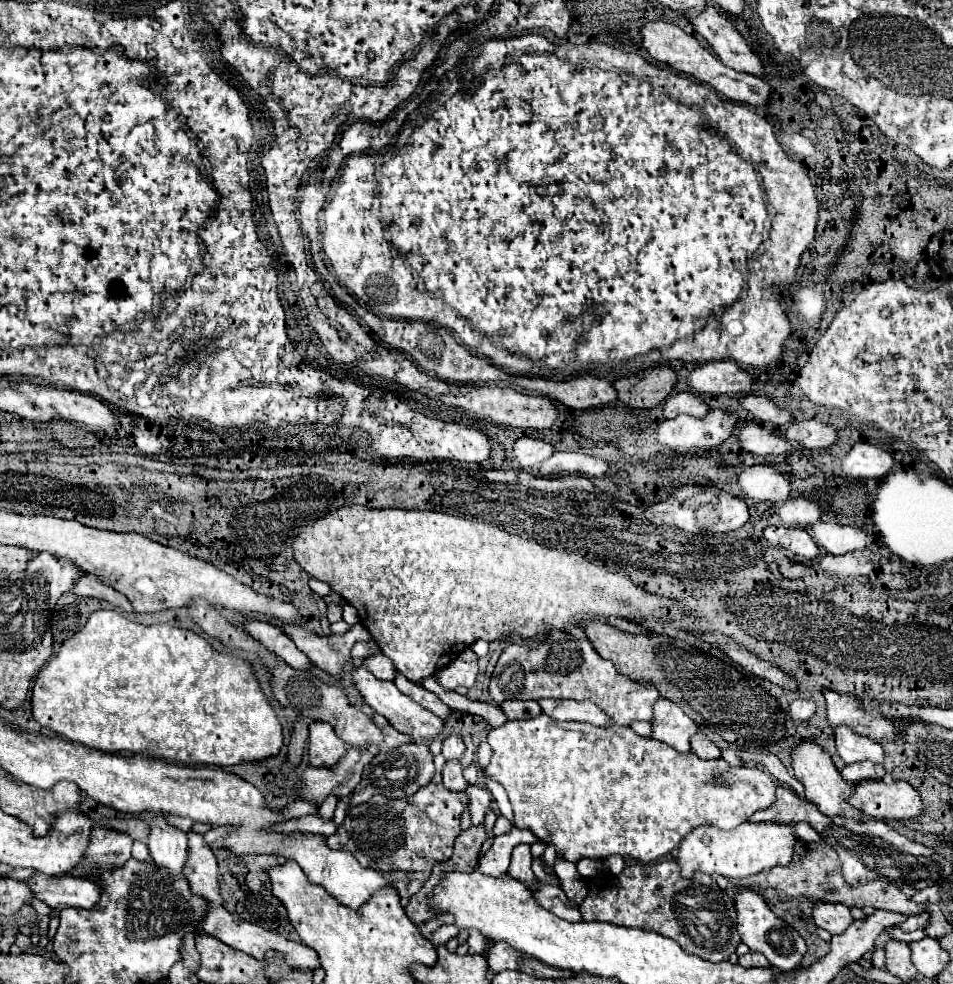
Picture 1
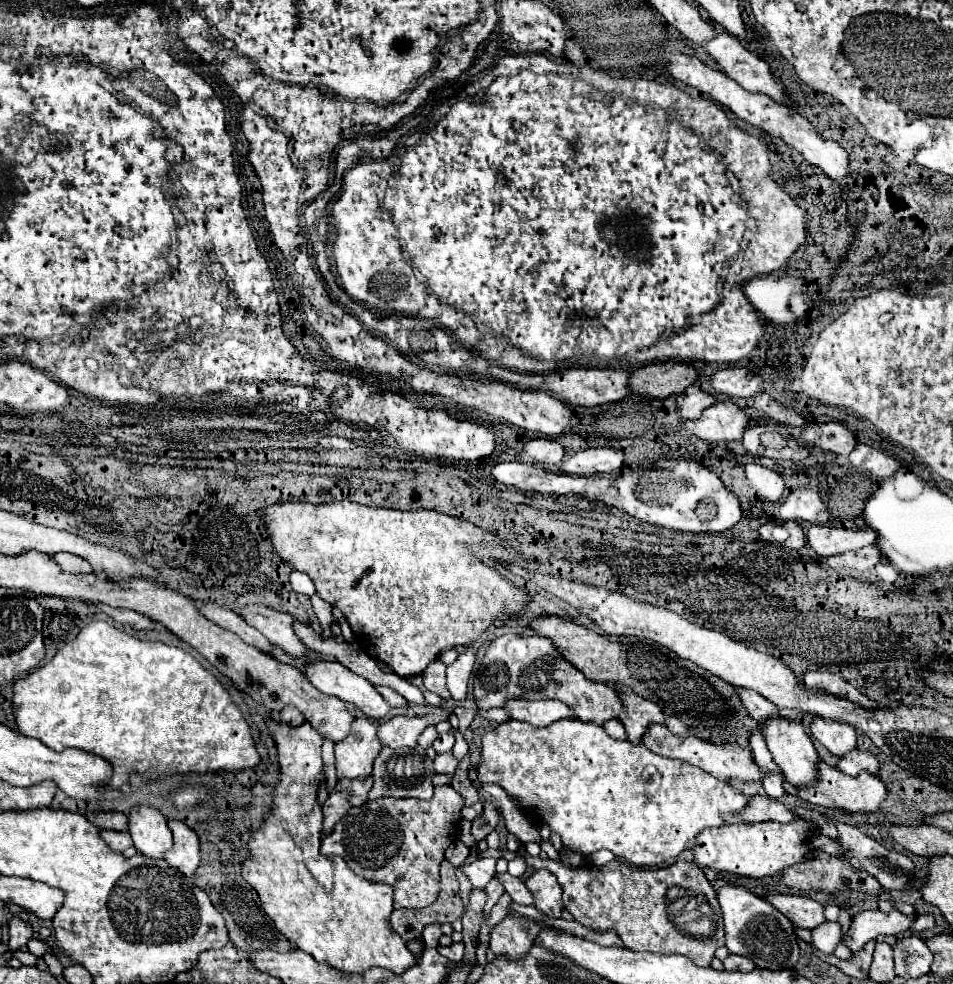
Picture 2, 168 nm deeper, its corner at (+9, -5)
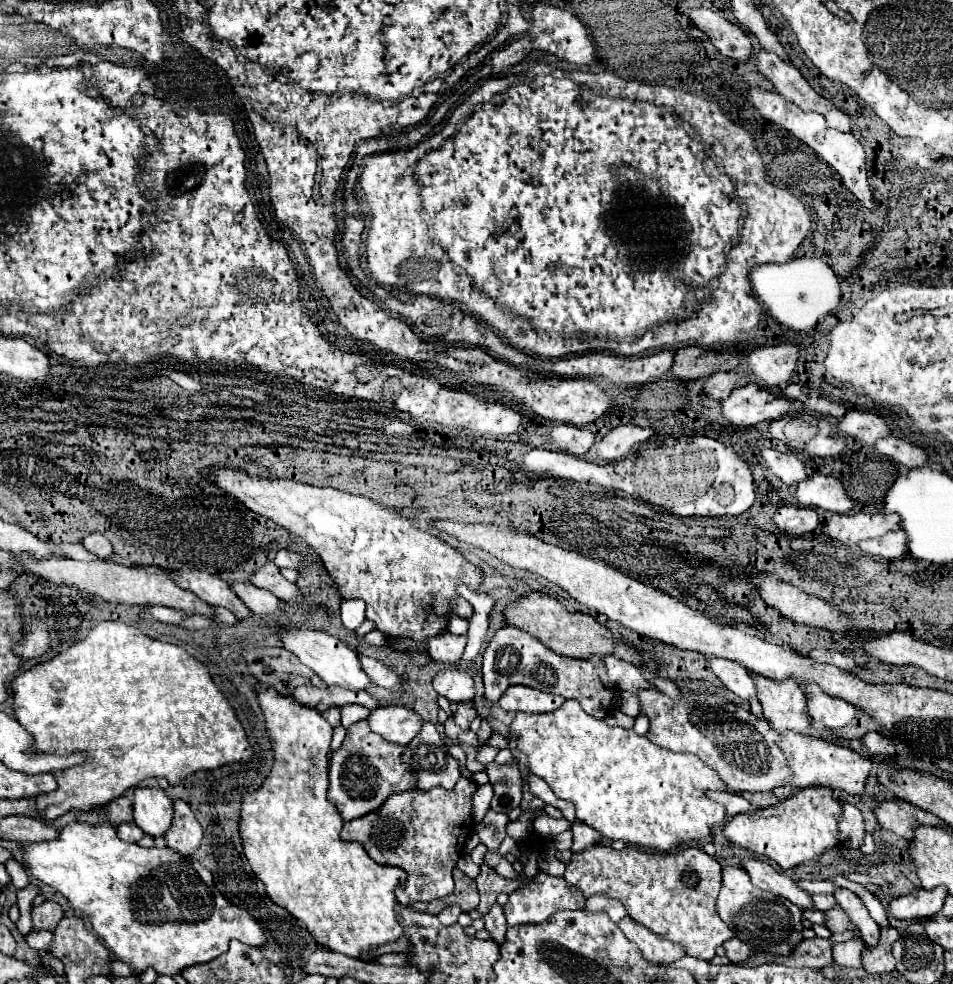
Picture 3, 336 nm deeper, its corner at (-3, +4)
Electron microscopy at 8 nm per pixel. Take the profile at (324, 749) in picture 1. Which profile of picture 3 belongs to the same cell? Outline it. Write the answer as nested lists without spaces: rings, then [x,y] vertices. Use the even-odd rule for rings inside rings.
[[[258,687],[258,705],[266,719],[274,765],[262,787],[242,797],[238,831],[252,871],[264,883],[268,897],[302,921],[312,937],[326,949],[358,957],[360,953],[368,953],[384,943],[396,941],[402,937],[402,927],[394,913],[394,889],[406,879],[406,873],[400,867],[378,865],[368,857],[360,843],[340,839],[344,821],[336,805],[328,801],[328,753],[332,725],[318,711],[298,705],[294,697],[284,697],[272,687]]]

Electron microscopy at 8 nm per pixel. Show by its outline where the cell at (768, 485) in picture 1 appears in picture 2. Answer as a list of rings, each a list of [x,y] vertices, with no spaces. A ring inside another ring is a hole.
[[[746,464],[746,478],[748,484],[754,488],[756,496],[768,502],[778,502],[784,494],[784,482],[774,472],[760,464]]]

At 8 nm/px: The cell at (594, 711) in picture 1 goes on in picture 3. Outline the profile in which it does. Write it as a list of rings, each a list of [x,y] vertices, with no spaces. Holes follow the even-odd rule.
[[[512,685],[500,697],[500,707],[504,711],[528,711],[528,713],[550,713],[564,703],[564,697],[554,693],[544,693],[534,687]]]

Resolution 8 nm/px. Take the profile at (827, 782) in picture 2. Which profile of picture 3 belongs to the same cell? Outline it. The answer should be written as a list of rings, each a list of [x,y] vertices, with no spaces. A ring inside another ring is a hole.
[[[652,687],[640,689],[638,697],[642,701],[640,711],[650,721],[646,737],[676,753],[696,753],[708,767],[716,769],[720,781],[728,785],[728,793],[756,793],[774,787],[804,789],[808,785],[842,789],[850,795],[864,793],[872,761],[852,749],[810,735],[776,733],[764,717],[756,717],[738,703],[712,693],[682,693],[680,699],[672,701]]]

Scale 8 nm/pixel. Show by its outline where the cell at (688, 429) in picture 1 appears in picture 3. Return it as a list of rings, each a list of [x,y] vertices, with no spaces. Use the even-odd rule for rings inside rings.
[[[748,383],[746,387],[736,387],[732,395],[722,401],[722,415],[732,425],[752,427],[760,421],[776,421],[788,415],[794,401],[782,393],[770,393],[768,389]]]

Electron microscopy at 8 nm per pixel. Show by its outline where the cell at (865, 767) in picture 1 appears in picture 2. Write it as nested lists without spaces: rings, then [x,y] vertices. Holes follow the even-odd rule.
[[[852,752],[846,758],[840,758],[838,762],[838,770],[842,770],[844,774],[850,776],[858,776],[860,772],[870,772],[870,774],[878,774],[878,760],[870,754],[870,752]]]

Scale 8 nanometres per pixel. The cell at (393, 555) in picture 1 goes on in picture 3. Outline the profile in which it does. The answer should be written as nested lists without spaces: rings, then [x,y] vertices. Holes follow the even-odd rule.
[[[212,467],[202,475],[216,483],[220,489],[224,489],[228,495],[236,497],[250,511],[272,519],[292,535],[302,537],[320,555],[328,573],[338,583],[342,597],[366,601],[366,617],[374,621],[376,629],[384,635],[410,637],[426,647],[430,637],[442,633],[442,629],[446,627],[446,617],[452,617],[450,599],[458,597],[456,585],[466,583],[474,591],[482,583],[480,569],[468,563],[456,549],[452,549],[442,539],[426,533],[424,529],[418,529],[410,519],[406,519],[398,511],[386,509],[368,497],[342,493],[330,487],[320,489],[290,479],[252,477],[246,471],[232,467]]]

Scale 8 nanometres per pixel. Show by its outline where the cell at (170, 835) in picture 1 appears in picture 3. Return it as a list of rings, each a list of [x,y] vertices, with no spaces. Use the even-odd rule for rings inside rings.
[[[160,787],[134,791],[134,823],[148,835],[162,839],[172,825],[172,801]]]

